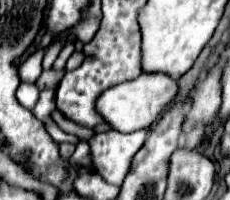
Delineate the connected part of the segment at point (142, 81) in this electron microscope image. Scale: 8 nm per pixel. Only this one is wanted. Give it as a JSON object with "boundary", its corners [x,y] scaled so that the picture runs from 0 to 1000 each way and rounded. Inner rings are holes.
{"boundary":[[[613,370],[587,400],[526,410],[474,450],[457,450],[422,510],[413,550],[439,570],[448,610],[509,660],[587,660],[665,620],[709,550],[770,490],[770,410],[717,370]]]}

